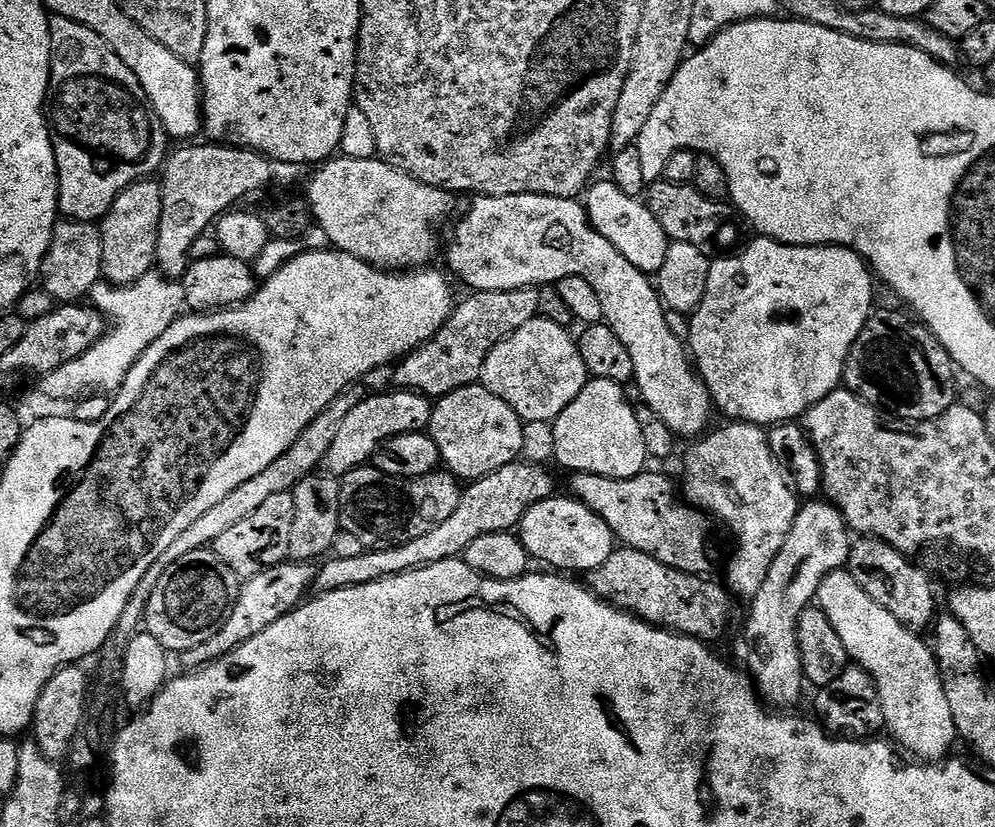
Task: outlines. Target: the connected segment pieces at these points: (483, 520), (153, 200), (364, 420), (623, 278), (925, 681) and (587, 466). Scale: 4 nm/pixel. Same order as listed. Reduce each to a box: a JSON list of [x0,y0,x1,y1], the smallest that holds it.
[[315,459,558,592],[98,179,162,286],[322,391,433,478],[448,194,714,437],[816,570,958,761],[552,379,649,477]]

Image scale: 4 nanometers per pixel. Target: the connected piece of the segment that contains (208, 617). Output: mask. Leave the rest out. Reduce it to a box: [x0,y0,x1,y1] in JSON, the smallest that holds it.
[144,547,241,654]

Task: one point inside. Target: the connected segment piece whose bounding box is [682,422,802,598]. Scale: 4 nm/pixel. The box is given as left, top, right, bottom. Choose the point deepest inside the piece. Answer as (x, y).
(732, 473)

